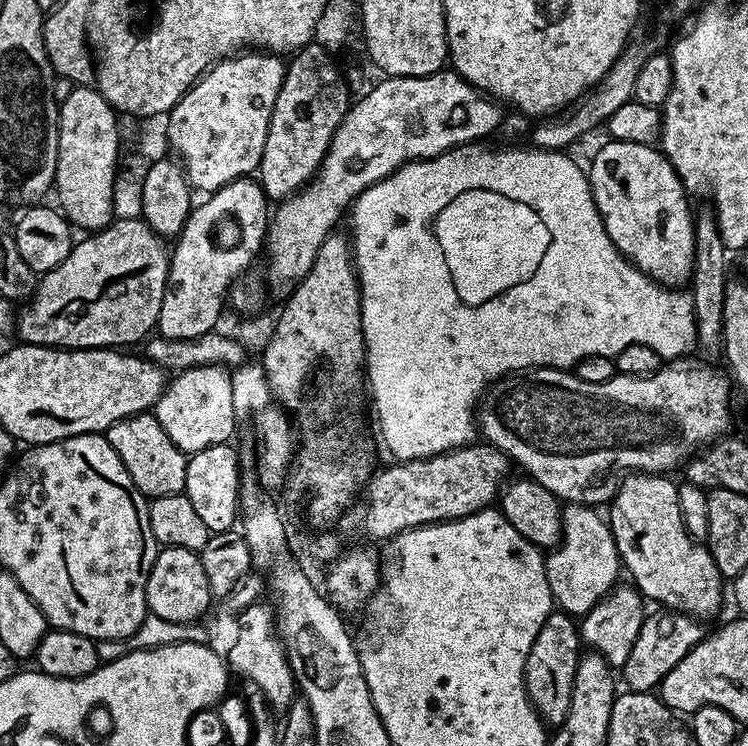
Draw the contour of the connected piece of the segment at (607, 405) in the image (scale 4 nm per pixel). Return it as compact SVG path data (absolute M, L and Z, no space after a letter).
M677 358L665 363L659 370L652 372L649 376L626 376L617 374L610 377L606 382L595 384L594 382L582 382L571 371L559 368L533 368L525 370L511 378L501 378L491 385L480 397L478 405L478 432L487 443L492 444L498 450L502 450L508 455L509 461L513 465L521 464L525 468L527 475L533 480L537 480L550 494L557 496L561 502L570 504L591 504L593 506L607 505L616 494L618 480L617 477L608 476L611 472L616 472L621 468L621 473L631 474L634 472L651 472L653 474L672 474L672 471L679 469L688 463L693 456L702 448L729 435L732 424L732 408L728 405L728 388L730 380L723 371L716 368L707 368L704 364L699 364L693 358Z

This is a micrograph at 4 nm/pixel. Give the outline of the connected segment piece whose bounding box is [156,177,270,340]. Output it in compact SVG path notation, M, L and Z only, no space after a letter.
M253 177L235 179L216 192L205 197L202 204L197 203L186 226L180 231L178 239L169 257L166 290L163 291L162 306L159 307L157 333L169 340L194 340L204 333L213 331L220 318L222 308L228 300L233 286L263 249L264 237L267 236L270 210L266 208L268 199L259 181Z

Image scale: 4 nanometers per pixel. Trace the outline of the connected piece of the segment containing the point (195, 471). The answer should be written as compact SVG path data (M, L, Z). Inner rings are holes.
M231 443L219 444L218 446L206 446L206 450L198 450L188 456L186 466L186 482L184 483L183 495L190 498L194 510L202 518L203 524L209 533L233 531L235 522L240 512L240 460L238 452Z

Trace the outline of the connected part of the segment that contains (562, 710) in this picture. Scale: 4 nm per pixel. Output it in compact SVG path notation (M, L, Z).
M554 610L548 615L542 630L538 630L538 638L534 638L534 646L530 646L530 654L524 667L524 685L533 708L545 725L563 724L570 710L574 694L574 674L580 661L581 648L577 621L563 610Z

